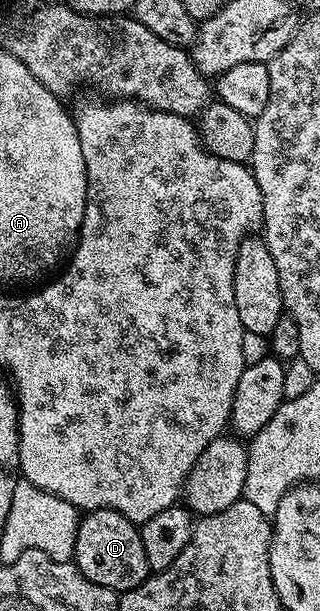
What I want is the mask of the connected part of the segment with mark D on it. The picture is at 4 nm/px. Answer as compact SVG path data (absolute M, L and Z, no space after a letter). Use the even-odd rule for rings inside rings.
M91 510L82 517L73 558L87 580L118 592L143 584L151 573L140 529L114 510Z

